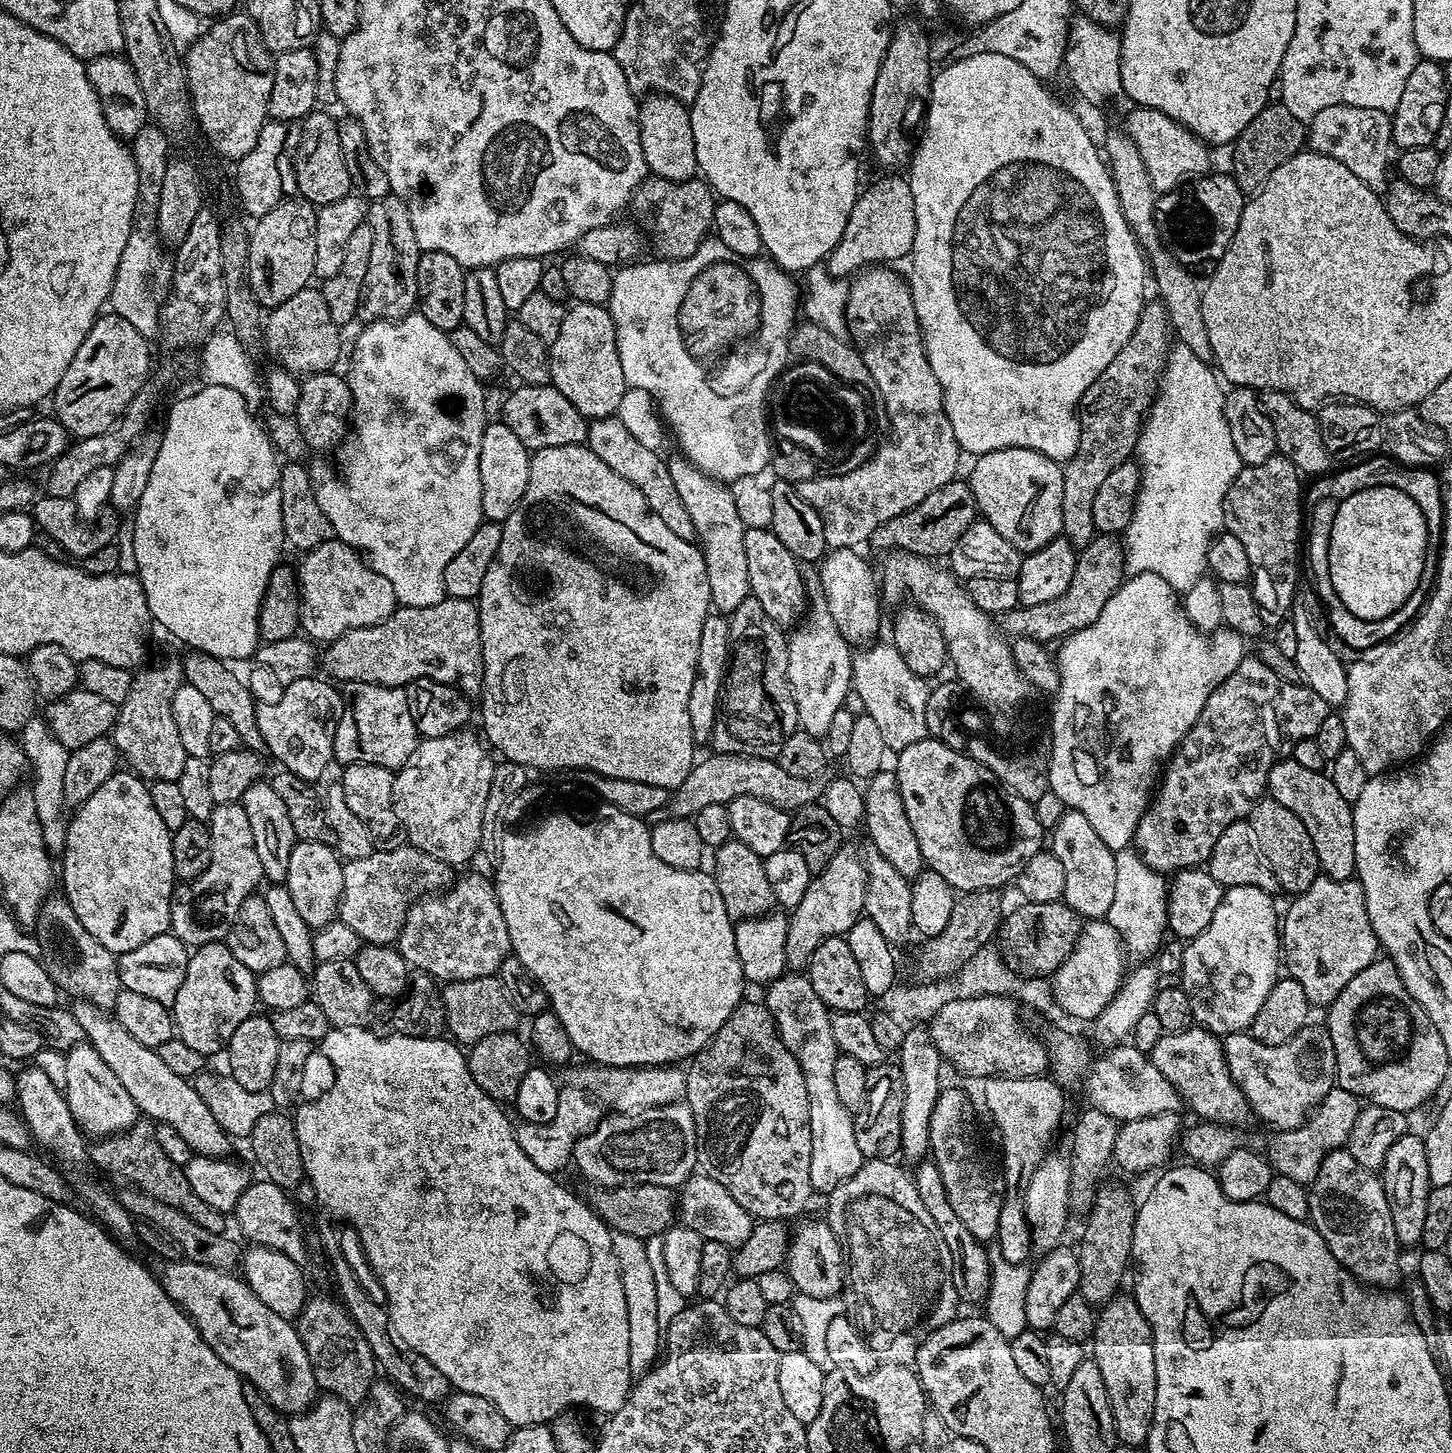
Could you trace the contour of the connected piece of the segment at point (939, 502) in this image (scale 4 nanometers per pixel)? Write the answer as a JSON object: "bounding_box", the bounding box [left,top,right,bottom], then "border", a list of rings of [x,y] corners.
{"bounding_box":[871,478,978,558],"border":[[[957,478],[934,490],[934,494],[926,494],[918,506],[898,514],[898,518],[890,518],[890,522],[882,522],[878,530],[874,530],[871,547],[909,552],[915,556],[944,558],[952,551],[954,542],[962,538],[962,534],[978,519],[974,494],[970,490],[967,479]]]}

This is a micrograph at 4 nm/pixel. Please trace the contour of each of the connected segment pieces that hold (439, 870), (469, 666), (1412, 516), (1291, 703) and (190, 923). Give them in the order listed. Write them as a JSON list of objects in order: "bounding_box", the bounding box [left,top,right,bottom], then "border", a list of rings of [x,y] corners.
[{"bounding_box":[338,847,454,945],"border":[[[403,847],[392,848],[389,852],[373,850],[366,858],[350,860],[344,864],[344,885],[338,919],[350,926],[361,941],[395,945],[413,901],[425,894],[448,888],[454,880],[453,865],[427,856],[417,848]]]},{"bounding_box":[322,598,484,698],"border":[[[446,598],[425,608],[400,606],[381,624],[350,628],[325,648],[328,649],[322,652],[322,668],[336,682],[370,682],[404,688],[412,680],[430,678],[452,684],[472,698],[484,681],[480,609],[470,600]]]},{"bounding_box":[1330,483,1428,618],"border":[[[1390,483],[1375,487],[1371,492],[1362,490],[1360,496],[1357,494],[1351,496],[1343,503],[1344,508],[1340,508],[1340,516],[1336,516],[1336,528],[1332,528],[1330,570],[1332,580],[1336,580],[1336,592],[1339,596],[1344,596],[1344,604],[1348,604],[1348,608],[1352,608],[1352,612],[1356,612],[1356,616],[1362,618],[1382,618],[1384,612],[1392,612],[1392,608],[1396,608],[1396,604],[1400,604],[1400,600],[1404,600],[1404,596],[1408,596],[1408,592],[1412,592],[1412,584],[1416,584],[1416,576],[1420,576],[1420,556],[1424,556],[1428,523],[1418,506],[1415,495],[1411,491],[1403,492],[1402,489],[1396,487],[1395,483]]]},{"bounding_box":[1134,655,1329,874],"border":[[[1245,655],[1238,670],[1234,670],[1230,678],[1221,680],[1210,698],[1206,698],[1198,722],[1194,722],[1186,738],[1176,745],[1176,751],[1163,769],[1158,791],[1136,827],[1134,851],[1144,859],[1146,866],[1161,874],[1175,874],[1182,868],[1207,865],[1214,842],[1222,838],[1222,830],[1236,820],[1245,819],[1256,801],[1265,795],[1268,775],[1277,760],[1287,757],[1300,740],[1313,739],[1318,726],[1322,726],[1328,715],[1329,704],[1322,702],[1322,698],[1303,682],[1286,682],[1256,655]]]},{"bounding_box":[170,803,264,949],"border":[[[243,803],[216,805],[206,823],[210,834],[210,862],[202,875],[187,886],[177,887],[172,894],[170,931],[185,946],[193,949],[204,944],[221,943],[238,914],[238,906],[242,906],[242,902],[246,902],[246,898],[253,895],[264,880],[262,862],[258,862],[256,851],[244,852],[244,844],[246,848],[246,842],[251,841],[252,835]]]}]

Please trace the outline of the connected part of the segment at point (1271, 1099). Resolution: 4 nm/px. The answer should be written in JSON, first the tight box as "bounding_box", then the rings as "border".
{"bounding_box":[1222,1022,1337,1129],"border":[[[1315,1022],[1309,1023],[1294,1038],[1282,1042],[1278,1046],[1270,1046],[1258,1042],[1247,1031],[1229,1032],[1222,1040],[1224,1046],[1224,1057],[1226,1066],[1234,1078],[1234,1082],[1242,1090],[1246,1098],[1251,1113],[1265,1120],[1268,1124],[1273,1124],[1272,1128],[1288,1129],[1296,1128],[1305,1123],[1306,1114],[1310,1113],[1316,1105],[1323,1102],[1326,1094],[1332,1088],[1337,1087],[1336,1082],[1336,1055],[1332,1046],[1332,1040],[1328,1036],[1327,1027],[1320,1028]]]}

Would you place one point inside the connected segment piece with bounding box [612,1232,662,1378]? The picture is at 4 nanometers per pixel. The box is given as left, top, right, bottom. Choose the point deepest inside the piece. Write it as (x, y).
(637, 1280)

